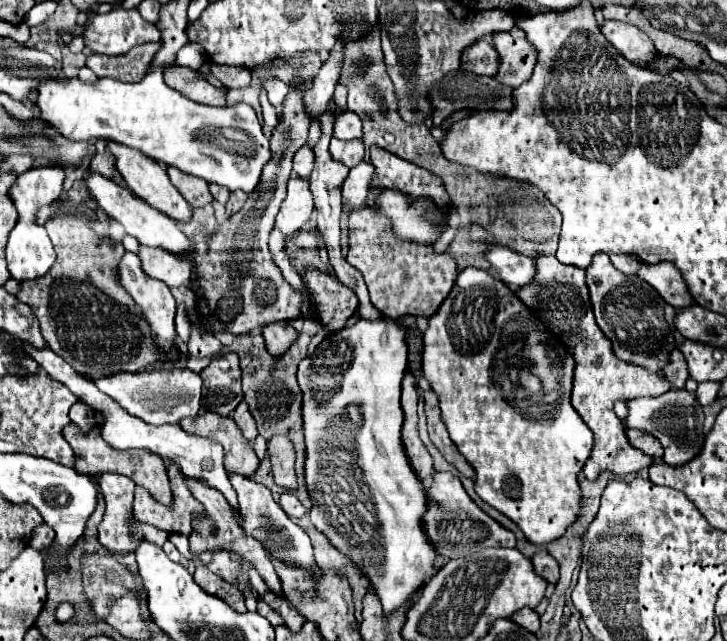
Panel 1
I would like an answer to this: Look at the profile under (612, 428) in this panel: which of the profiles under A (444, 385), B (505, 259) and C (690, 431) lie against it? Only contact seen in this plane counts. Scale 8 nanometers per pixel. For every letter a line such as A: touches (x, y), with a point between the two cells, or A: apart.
A: touches (581, 420)
B: touches (536, 269)
C: touches (648, 396)

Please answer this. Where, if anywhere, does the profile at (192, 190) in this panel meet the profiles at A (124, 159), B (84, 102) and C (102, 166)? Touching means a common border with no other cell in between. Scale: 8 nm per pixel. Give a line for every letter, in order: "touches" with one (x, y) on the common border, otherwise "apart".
A: touches (177, 188)
B: touches (188, 174)
C: apart

